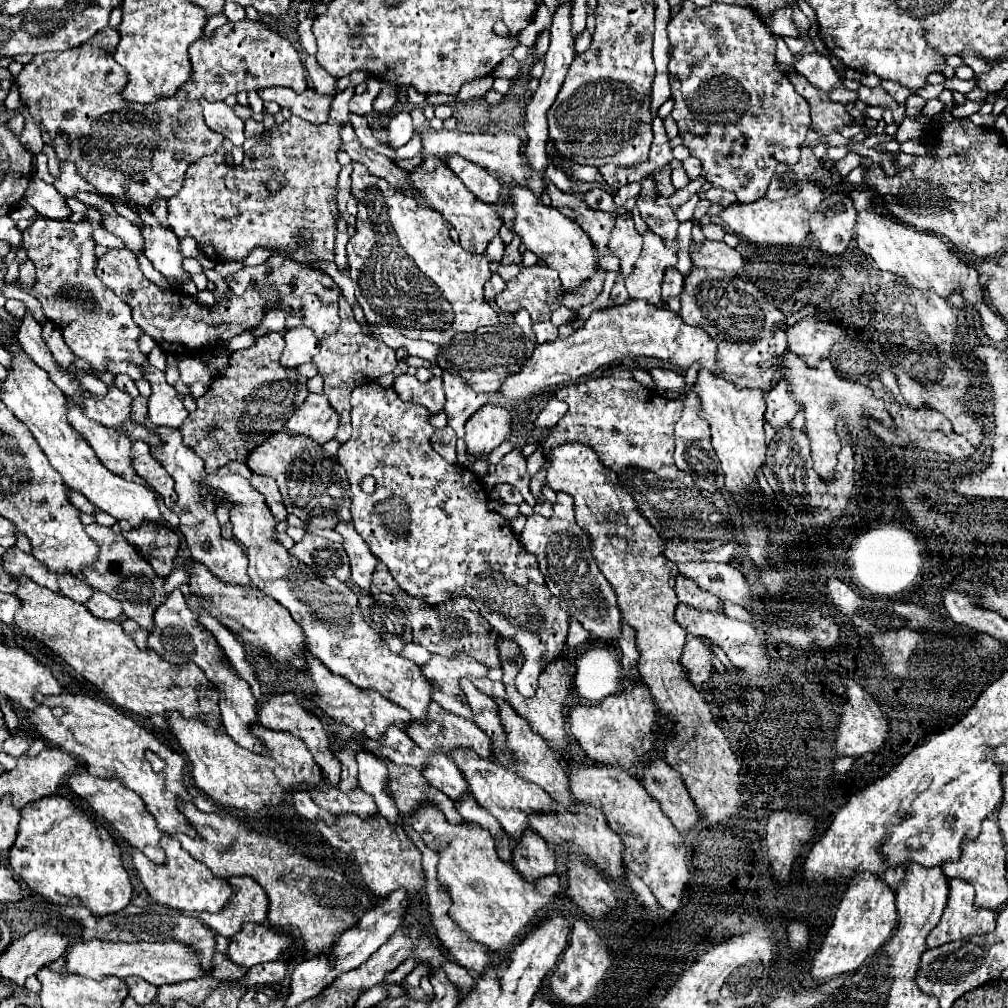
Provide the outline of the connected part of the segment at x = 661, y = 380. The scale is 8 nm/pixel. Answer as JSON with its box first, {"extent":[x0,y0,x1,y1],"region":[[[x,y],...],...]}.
{"extent":[650,367,686,391],"region":[[[654,367],[650,369],[650,375],[656,383],[658,389],[664,389],[664,391],[674,391],[674,389],[682,389],[686,383],[684,383],[684,377],[678,375],[676,371],[672,369],[662,369],[662,367]]]}

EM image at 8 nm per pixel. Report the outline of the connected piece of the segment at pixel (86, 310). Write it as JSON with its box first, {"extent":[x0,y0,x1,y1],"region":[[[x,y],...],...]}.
{"extent":[22,207,148,373],"region":[[[90,207],[82,221],[54,221],[36,217],[28,229],[22,231],[22,247],[36,265],[36,285],[28,289],[34,295],[46,313],[64,313],[66,323],[62,325],[62,337],[70,351],[92,365],[96,373],[106,371],[110,361],[132,361],[136,365],[148,365],[146,355],[138,351],[136,339],[142,335],[142,329],[134,323],[130,307],[114,295],[98,277],[96,277],[96,241],[92,233],[104,227],[100,211]]]}

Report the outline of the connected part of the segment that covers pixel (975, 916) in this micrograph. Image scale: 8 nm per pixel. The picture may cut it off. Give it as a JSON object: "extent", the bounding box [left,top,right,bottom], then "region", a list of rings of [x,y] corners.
{"extent":[926,879,994,947],"region":[[[948,879],[950,895],[938,927],[926,939],[926,945],[940,947],[944,943],[964,939],[968,935],[984,935],[994,931],[994,911],[974,905],[974,887],[964,879]]]}

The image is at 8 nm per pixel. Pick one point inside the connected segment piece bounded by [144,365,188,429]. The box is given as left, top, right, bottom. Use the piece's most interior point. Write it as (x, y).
(164, 406)

